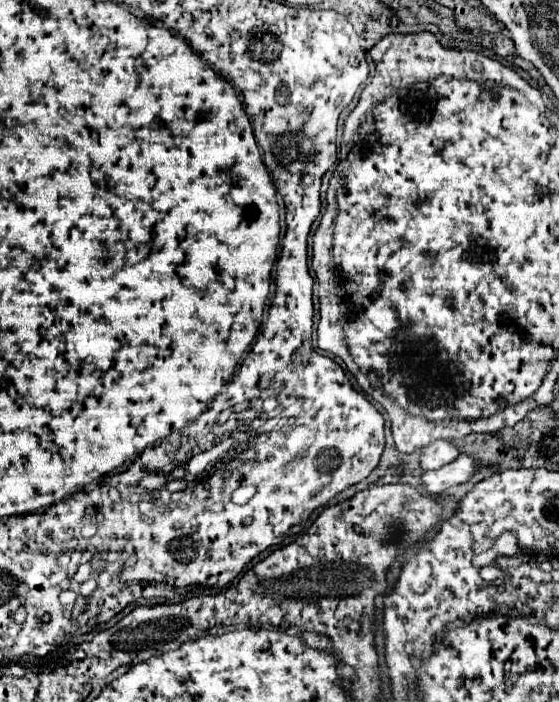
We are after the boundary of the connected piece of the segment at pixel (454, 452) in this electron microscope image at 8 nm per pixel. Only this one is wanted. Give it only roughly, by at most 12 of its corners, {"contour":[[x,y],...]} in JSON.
{"contour":[[434,441],[422,449],[424,471],[440,469],[460,455],[450,441]]}

